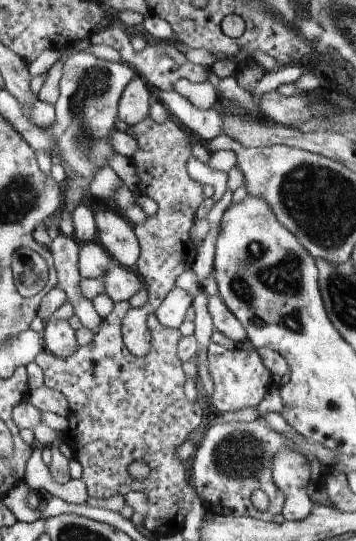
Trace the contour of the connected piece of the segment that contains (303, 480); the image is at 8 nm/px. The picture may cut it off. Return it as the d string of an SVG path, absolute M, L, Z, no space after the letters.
M281 448L271 460L273 483L284 493L284 505L280 514L285 520L299 521L305 519L311 511L313 502L308 496L308 487L312 483L308 461L296 451Z

